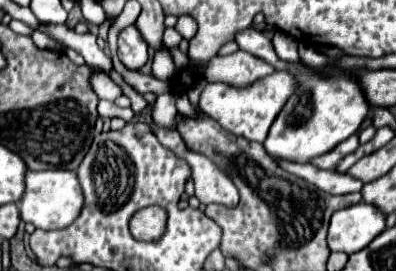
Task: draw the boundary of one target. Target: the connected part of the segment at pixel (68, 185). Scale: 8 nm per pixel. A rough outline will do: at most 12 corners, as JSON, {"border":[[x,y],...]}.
{"border":[[26,171],[20,219],[64,229],[82,209],[74,171]]}

